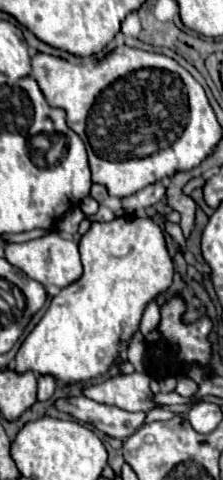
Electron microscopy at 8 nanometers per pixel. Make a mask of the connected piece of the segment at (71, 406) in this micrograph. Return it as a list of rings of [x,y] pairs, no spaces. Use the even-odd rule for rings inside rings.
[[[61,397],[55,401],[55,407],[59,411],[73,415],[83,423],[91,423],[99,431],[117,439],[133,435],[145,423],[145,417],[147,417],[147,413],[141,413],[141,411],[129,413],[119,407],[101,405],[85,397]]]

